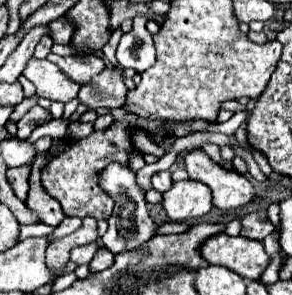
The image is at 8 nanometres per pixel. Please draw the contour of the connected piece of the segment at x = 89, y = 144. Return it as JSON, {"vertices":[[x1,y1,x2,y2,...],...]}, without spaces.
{"vertices":[[112,123,106,131,94,131,90,137,84,137,80,141,74,141,66,153,56,157,52,163,48,163,42,169,42,187,50,197,60,201,62,211,66,217,96,217,96,219,108,219,114,207,114,201,98,189,98,173,110,163,110,161,128,161,128,153,132,151,130,143,130,129,136,125,132,123]]}

